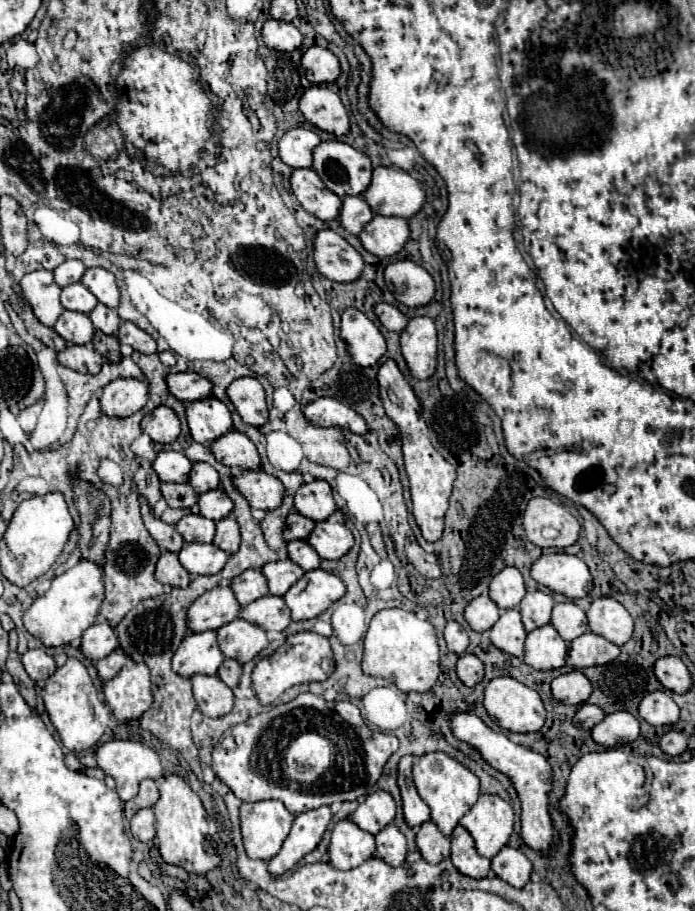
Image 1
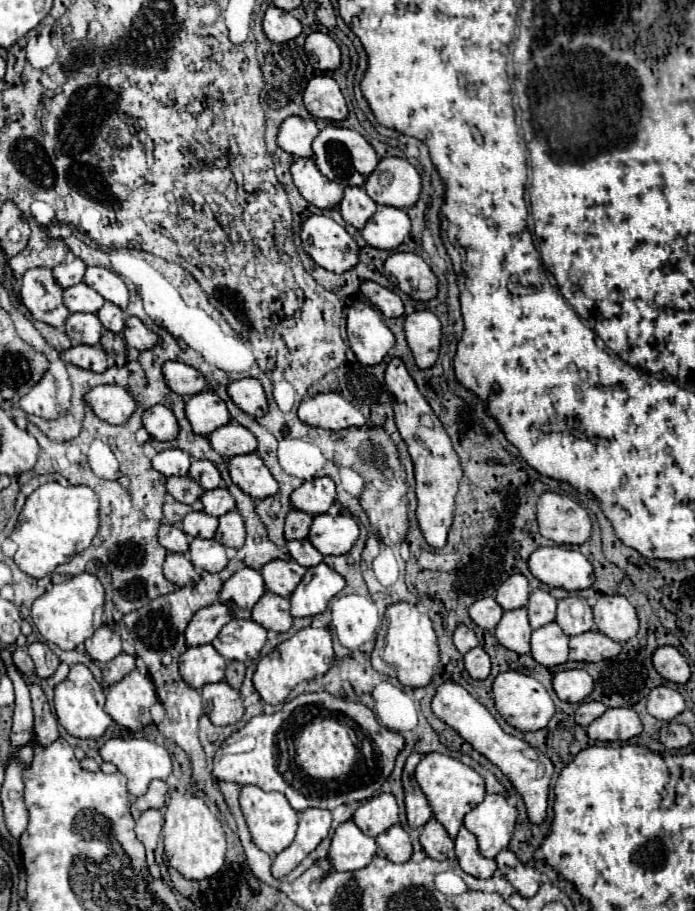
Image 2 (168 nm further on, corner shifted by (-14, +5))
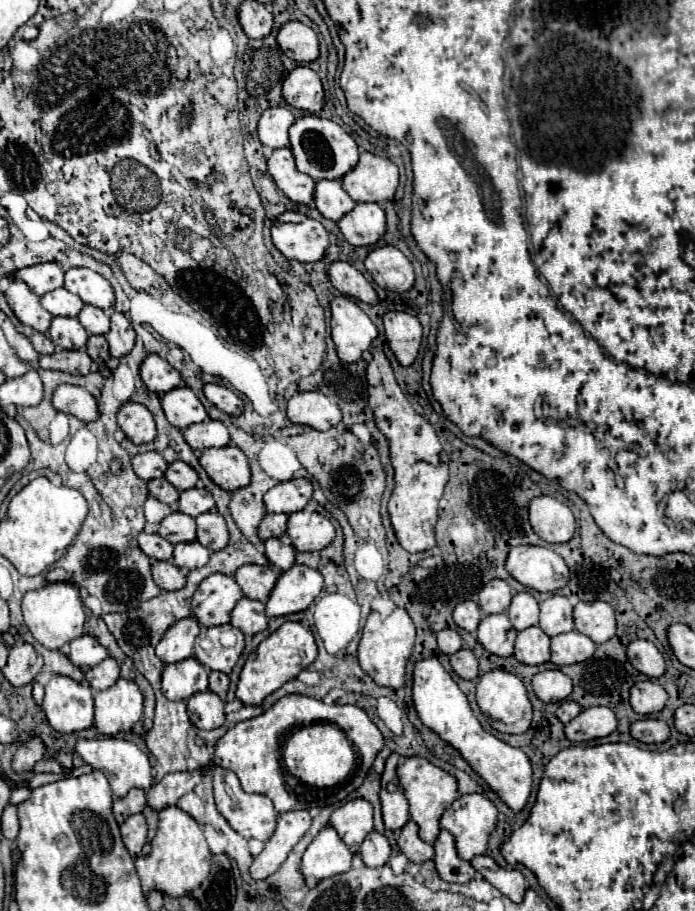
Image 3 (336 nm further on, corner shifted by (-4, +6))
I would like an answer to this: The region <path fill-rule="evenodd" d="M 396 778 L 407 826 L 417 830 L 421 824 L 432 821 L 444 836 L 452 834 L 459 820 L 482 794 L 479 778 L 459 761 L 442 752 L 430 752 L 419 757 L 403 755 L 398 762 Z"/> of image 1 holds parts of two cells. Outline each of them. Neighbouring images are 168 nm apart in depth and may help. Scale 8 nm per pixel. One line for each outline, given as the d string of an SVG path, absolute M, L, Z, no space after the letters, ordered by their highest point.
M430 752L414 757L412 777L415 789L432 813L430 821L437 825L444 836L452 834L459 820L469 812L482 794L479 778L459 761L442 752Z
M403 755L398 762L397 785L403 806L403 817L409 828L417 830L421 824L430 821L432 813L415 789L412 777L414 757Z

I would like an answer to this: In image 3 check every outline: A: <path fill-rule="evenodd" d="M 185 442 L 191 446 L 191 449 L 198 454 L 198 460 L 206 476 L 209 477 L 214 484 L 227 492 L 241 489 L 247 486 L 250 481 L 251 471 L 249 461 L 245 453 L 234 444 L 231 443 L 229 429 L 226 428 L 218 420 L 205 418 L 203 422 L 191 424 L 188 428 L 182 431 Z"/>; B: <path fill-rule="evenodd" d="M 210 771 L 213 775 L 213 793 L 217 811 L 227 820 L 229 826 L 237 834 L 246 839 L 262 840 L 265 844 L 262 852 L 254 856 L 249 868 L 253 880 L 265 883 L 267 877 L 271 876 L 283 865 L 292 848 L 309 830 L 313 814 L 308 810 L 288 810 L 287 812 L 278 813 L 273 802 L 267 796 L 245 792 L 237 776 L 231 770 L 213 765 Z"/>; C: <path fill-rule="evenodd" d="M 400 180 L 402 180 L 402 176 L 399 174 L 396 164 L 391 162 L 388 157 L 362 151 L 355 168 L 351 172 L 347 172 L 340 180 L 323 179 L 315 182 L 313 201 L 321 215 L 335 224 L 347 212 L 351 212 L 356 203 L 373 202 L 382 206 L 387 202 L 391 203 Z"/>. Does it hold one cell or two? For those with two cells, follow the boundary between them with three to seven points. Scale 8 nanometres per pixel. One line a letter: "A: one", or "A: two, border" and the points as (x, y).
A: two, border (231, 443), (220, 447), (205, 447), (198, 454)
B: two, border (280, 813), (274, 830), (264, 843)
C: two, border (340, 180), (342, 188), (355, 203)

